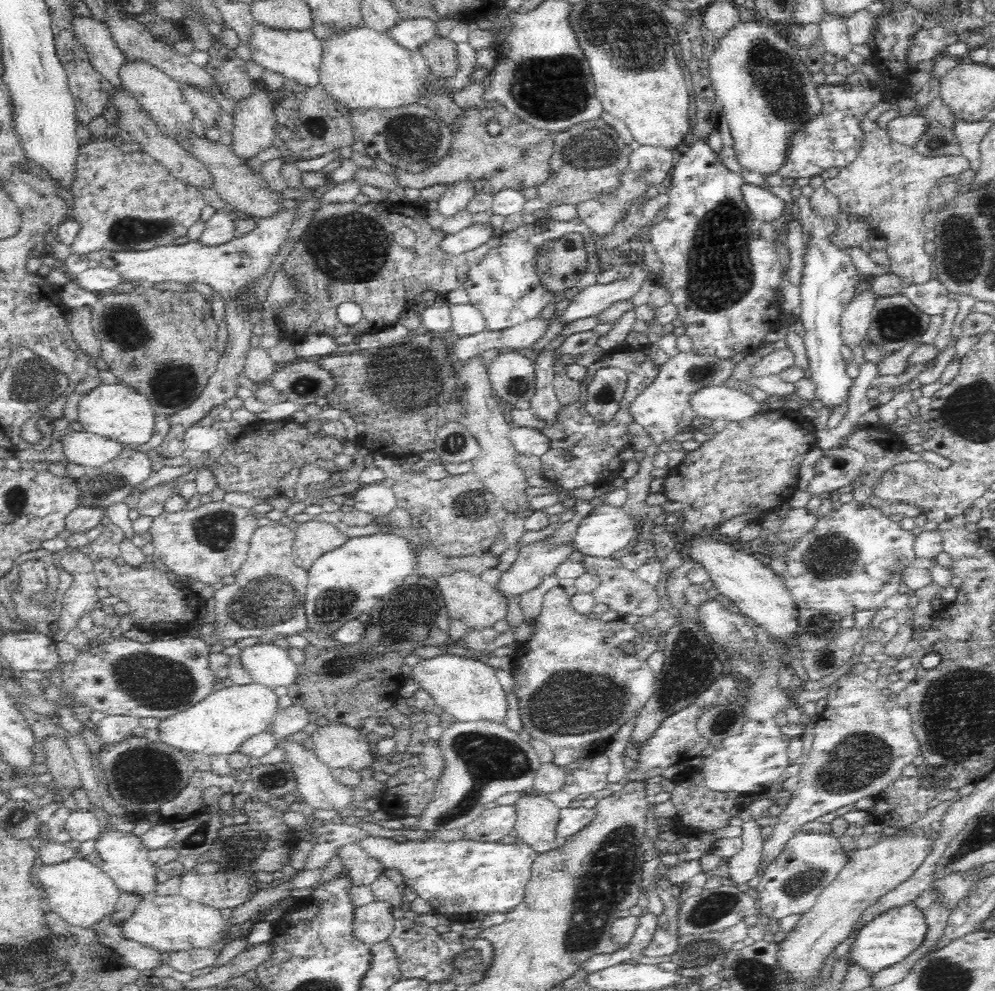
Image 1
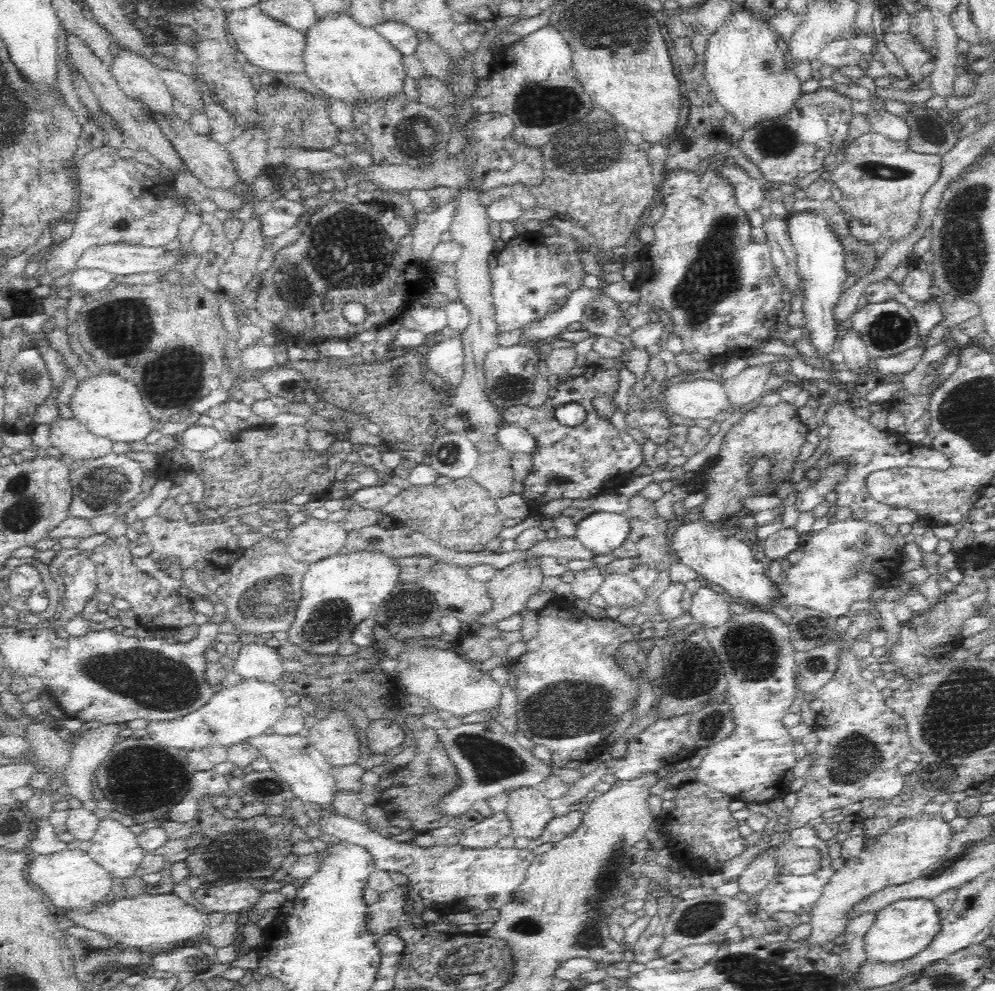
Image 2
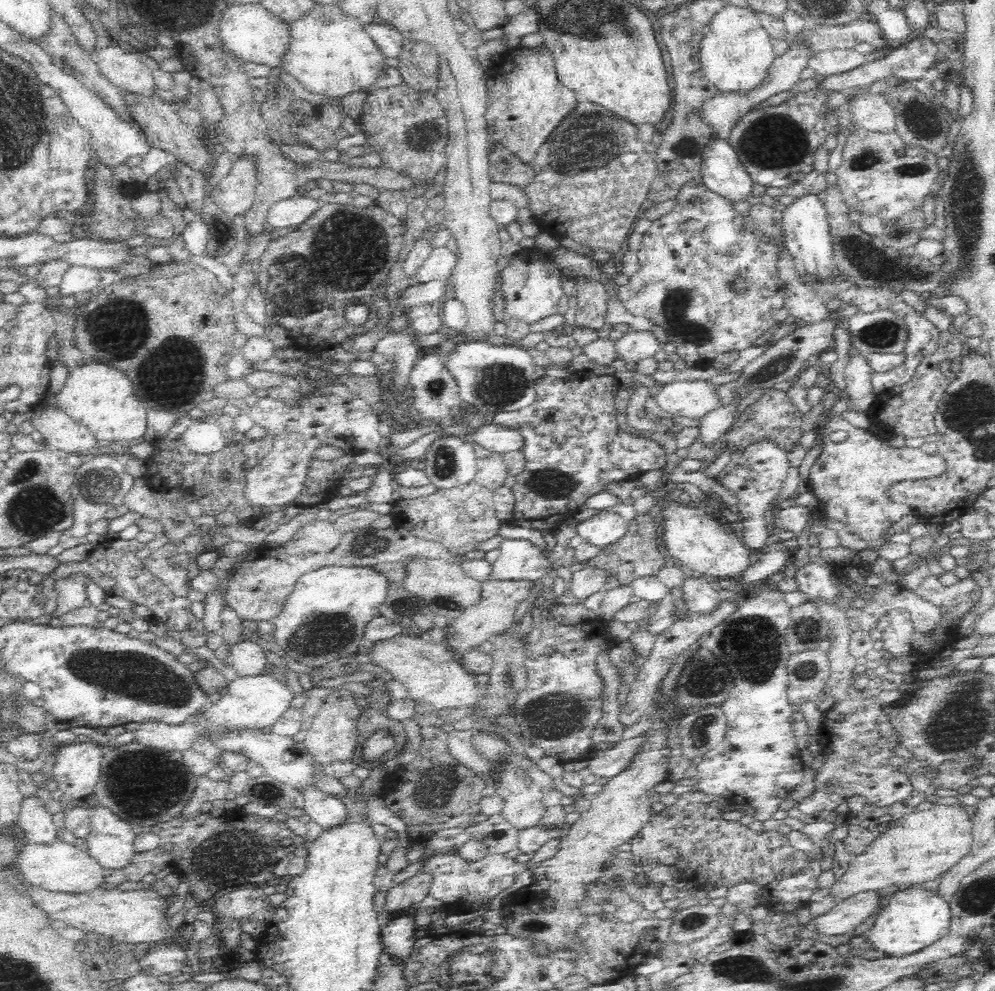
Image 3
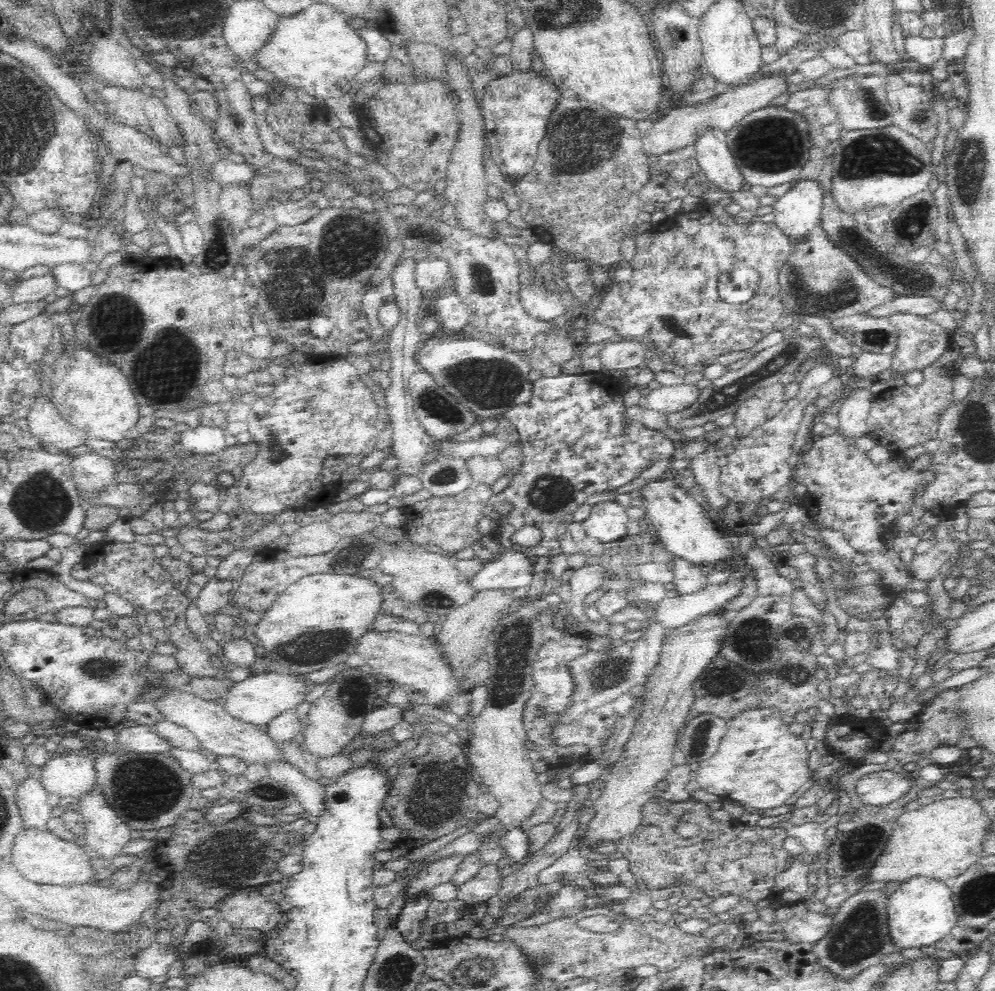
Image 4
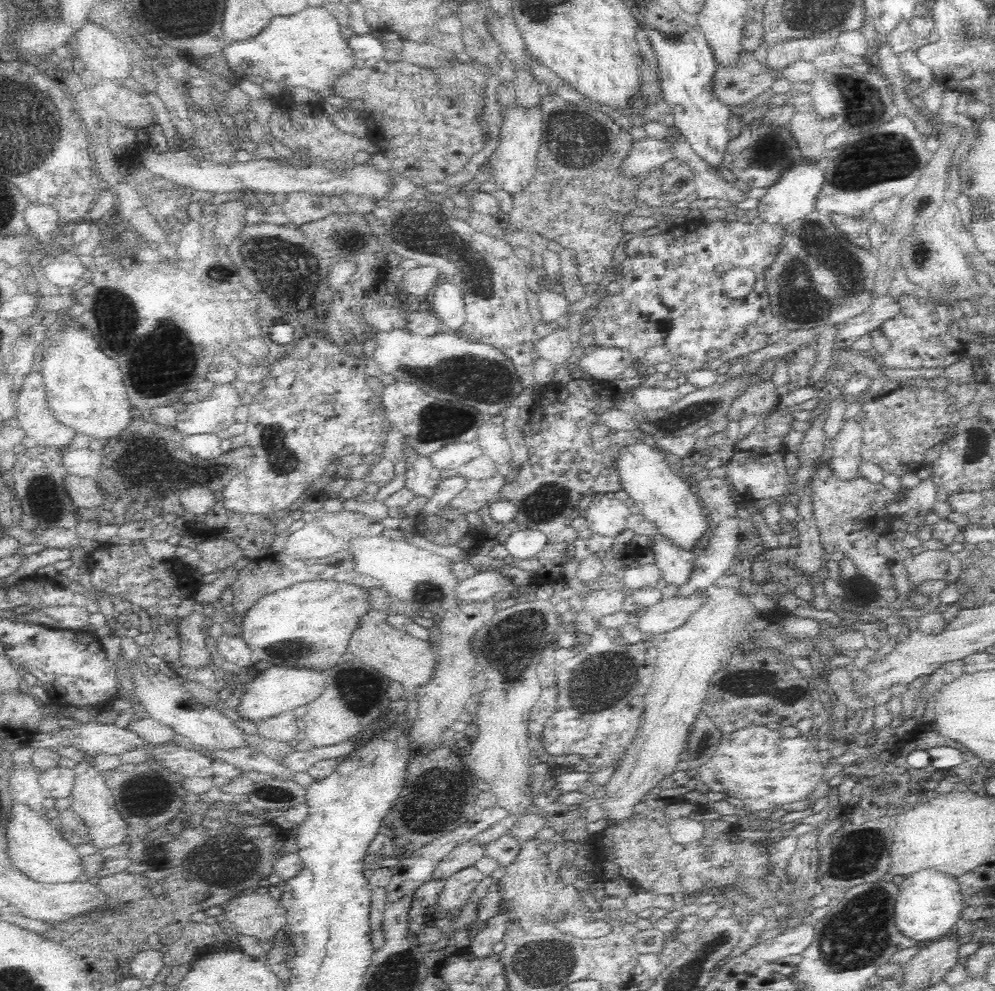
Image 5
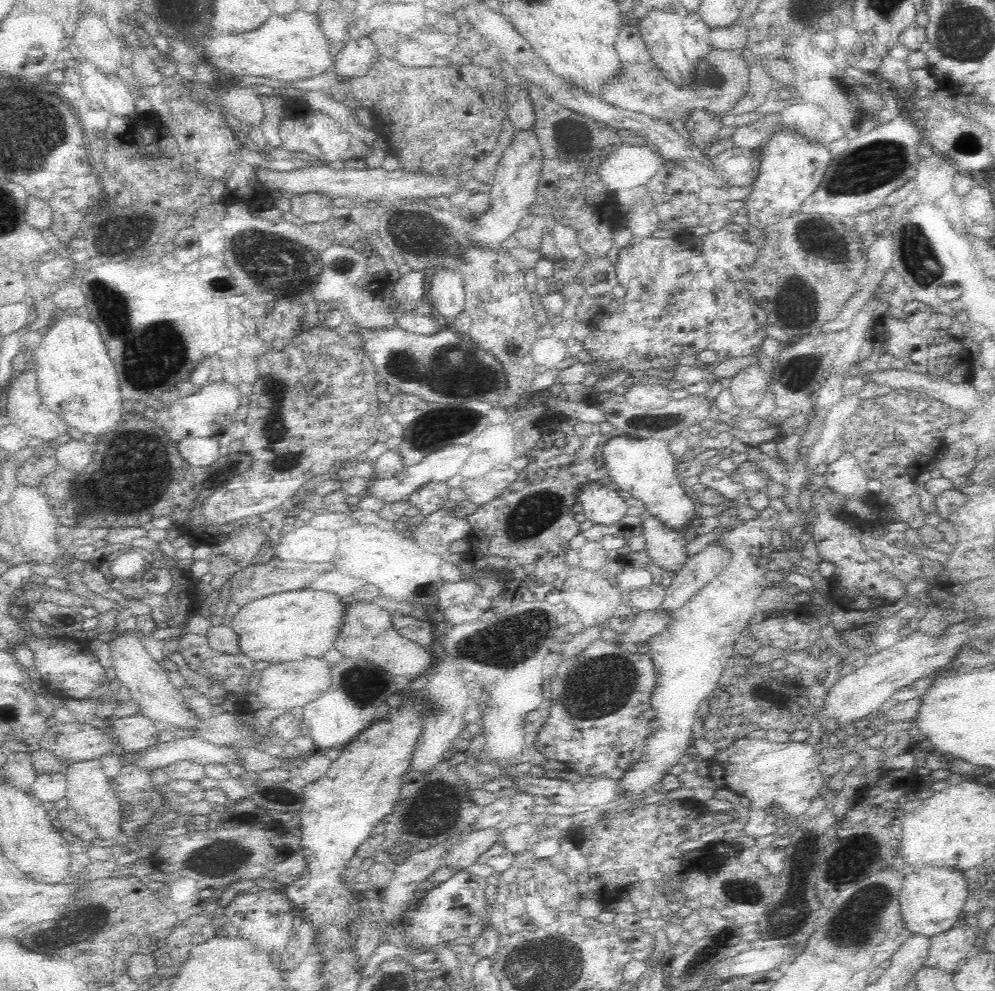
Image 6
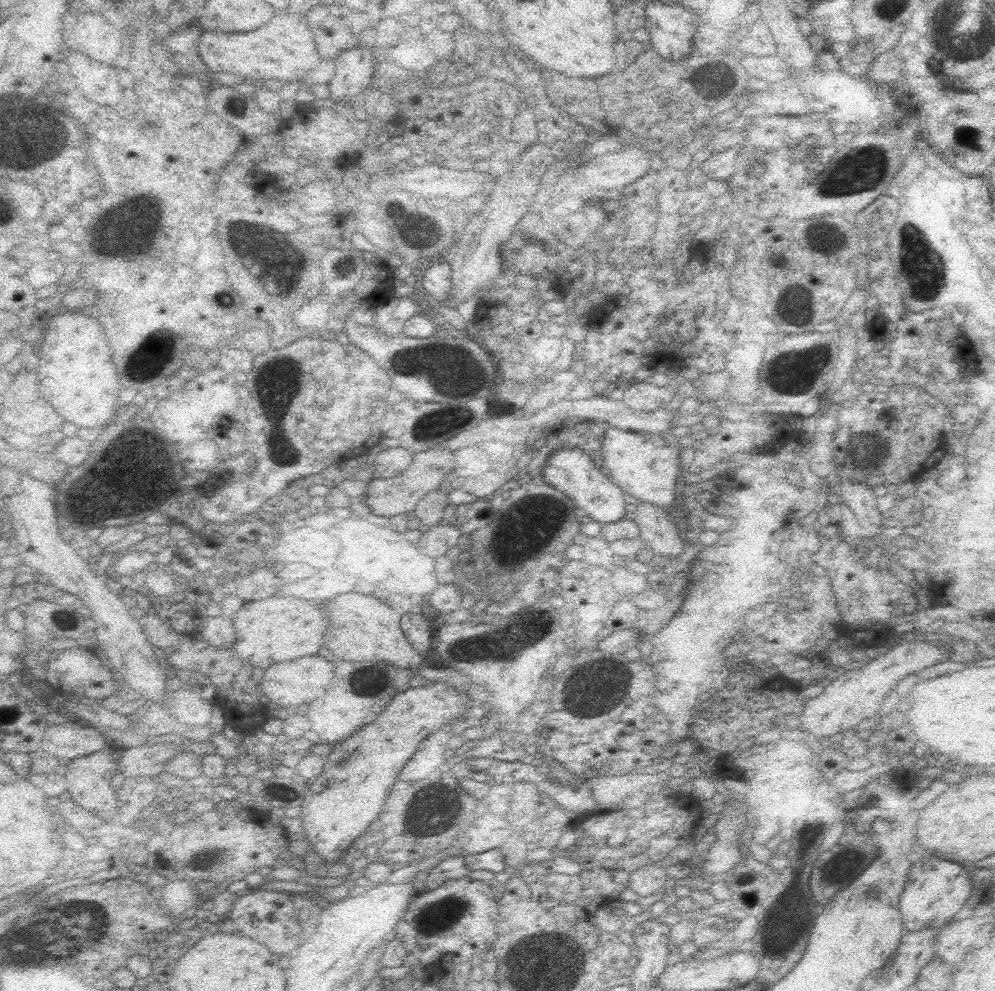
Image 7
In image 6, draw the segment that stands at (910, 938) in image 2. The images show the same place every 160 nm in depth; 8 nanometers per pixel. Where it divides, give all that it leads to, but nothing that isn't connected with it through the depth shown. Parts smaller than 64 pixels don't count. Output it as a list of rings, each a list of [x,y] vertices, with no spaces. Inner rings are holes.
[[[912,866],[916,868],[906,876],[904,890],[900,894],[901,916],[906,928],[914,934],[933,937],[948,930],[963,919],[963,908],[969,894],[969,884],[965,871],[944,866]]]

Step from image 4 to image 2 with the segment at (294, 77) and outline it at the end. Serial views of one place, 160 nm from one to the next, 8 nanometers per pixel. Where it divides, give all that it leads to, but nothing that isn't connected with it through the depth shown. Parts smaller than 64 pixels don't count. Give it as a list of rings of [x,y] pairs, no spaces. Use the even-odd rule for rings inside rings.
[[[347,11],[326,13],[305,30],[303,73],[323,95],[343,102],[356,103],[402,91],[406,78],[402,57],[373,27],[360,25]]]

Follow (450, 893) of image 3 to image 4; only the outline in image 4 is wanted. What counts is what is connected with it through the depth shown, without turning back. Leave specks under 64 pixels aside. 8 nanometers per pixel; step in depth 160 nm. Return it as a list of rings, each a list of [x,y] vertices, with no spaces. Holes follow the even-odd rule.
[[[496,864],[484,865],[471,881],[457,887],[456,899],[467,904],[486,903],[501,887],[502,876]]]

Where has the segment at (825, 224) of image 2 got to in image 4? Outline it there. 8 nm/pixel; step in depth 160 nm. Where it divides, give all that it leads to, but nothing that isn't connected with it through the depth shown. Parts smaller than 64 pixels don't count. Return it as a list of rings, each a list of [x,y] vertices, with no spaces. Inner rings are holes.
[[[819,179],[794,180],[792,188],[772,204],[774,224],[791,239],[802,238],[816,224],[821,224],[824,198]]]

